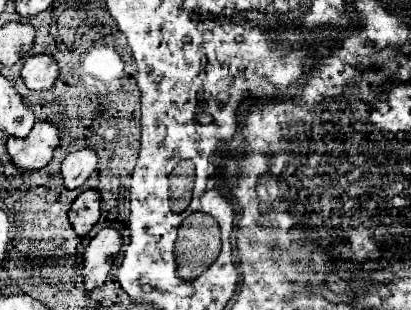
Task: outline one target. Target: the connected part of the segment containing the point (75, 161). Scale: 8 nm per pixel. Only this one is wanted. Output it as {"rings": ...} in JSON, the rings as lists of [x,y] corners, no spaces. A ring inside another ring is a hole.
{"rings":[[[84,148],[84,150],[68,154],[62,160],[62,168],[60,168],[64,186],[68,190],[82,186],[88,180],[88,176],[96,170],[96,166],[98,166],[98,154],[92,148]]]}

